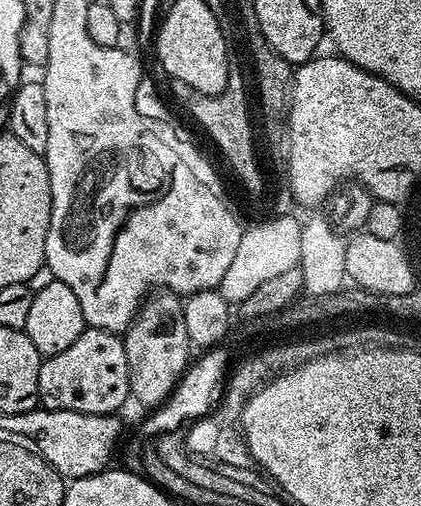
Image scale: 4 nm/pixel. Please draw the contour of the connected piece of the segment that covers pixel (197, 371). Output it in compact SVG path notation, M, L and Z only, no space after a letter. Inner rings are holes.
M216 345L208 347L202 352L203 355L199 360L197 358L187 367L183 375L179 379L179 383L171 391L171 395L158 408L156 408L143 422L138 424L137 430L143 439L154 440L160 435L170 435L173 431L178 431L184 425L190 424L192 421L202 419L204 415L210 414L223 401L225 394L225 384L229 379L229 366L227 367L227 351L226 346Z

